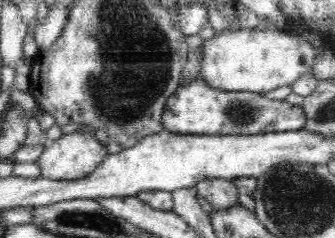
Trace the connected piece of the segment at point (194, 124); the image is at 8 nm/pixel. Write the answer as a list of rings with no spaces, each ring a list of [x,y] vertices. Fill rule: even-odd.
[[[197,78],[179,86],[168,98],[161,120],[164,130],[172,133],[235,136],[303,129],[307,117],[302,105],[267,99],[262,93],[209,87]]]

